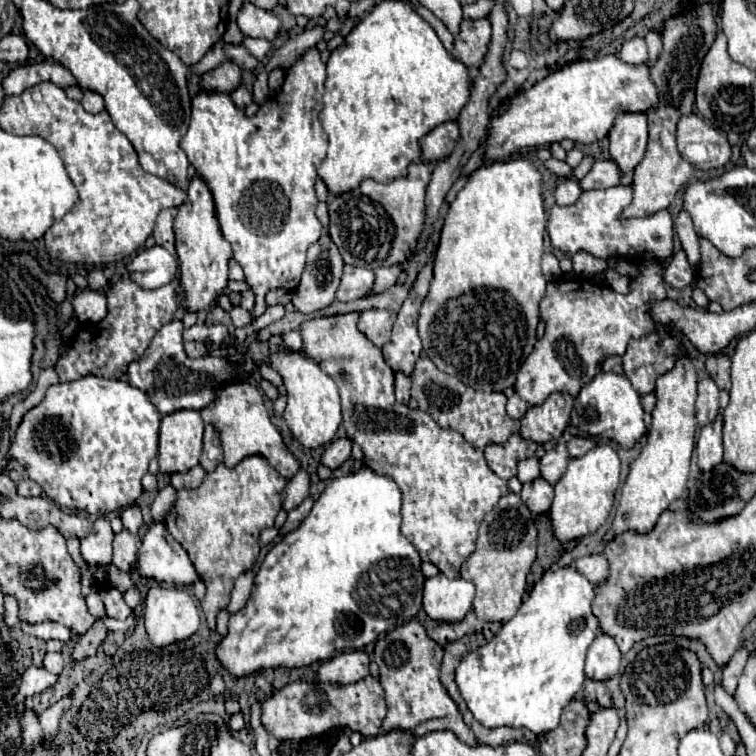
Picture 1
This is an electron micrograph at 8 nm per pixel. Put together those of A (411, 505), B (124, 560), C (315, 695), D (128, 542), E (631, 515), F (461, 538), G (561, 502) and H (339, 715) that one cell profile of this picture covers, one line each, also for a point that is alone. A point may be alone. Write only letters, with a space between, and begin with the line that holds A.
A F
B D
C H
E
G

